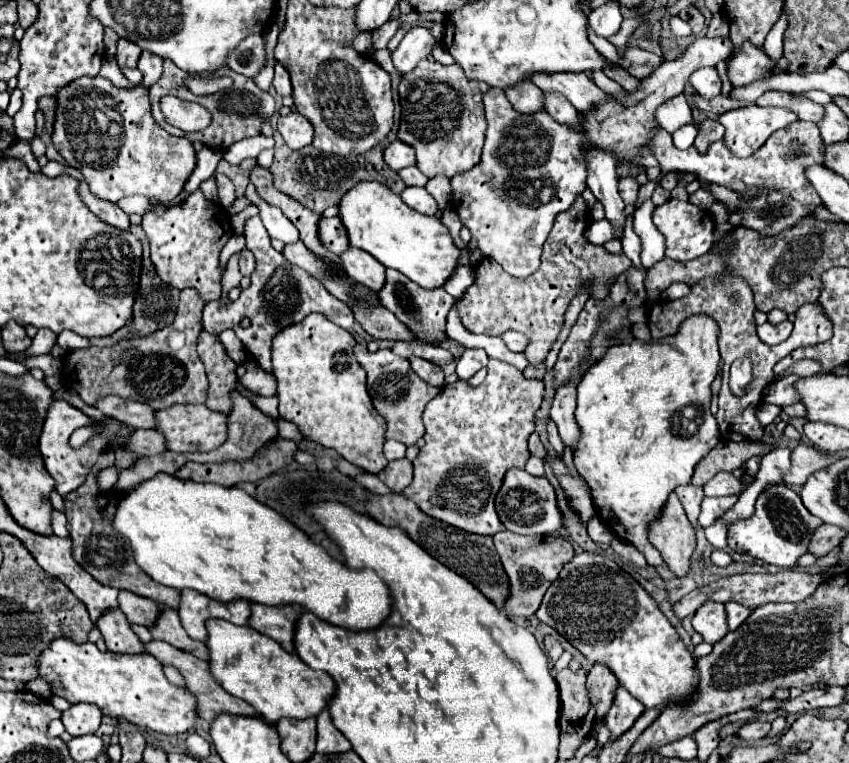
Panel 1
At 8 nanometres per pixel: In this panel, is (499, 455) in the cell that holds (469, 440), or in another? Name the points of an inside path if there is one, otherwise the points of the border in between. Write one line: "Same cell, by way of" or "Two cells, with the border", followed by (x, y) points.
Same cell, by way of (478, 454)

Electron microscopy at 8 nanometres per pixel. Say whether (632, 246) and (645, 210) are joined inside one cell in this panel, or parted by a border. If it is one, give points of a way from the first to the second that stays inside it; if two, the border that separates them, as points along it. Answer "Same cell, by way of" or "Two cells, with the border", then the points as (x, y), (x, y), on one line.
Two cells, with the border (633, 215), (632, 228), (634, 229), (634, 232), (637, 234), (638, 238), (640, 238), (642, 243), (641, 261), (643, 266)

